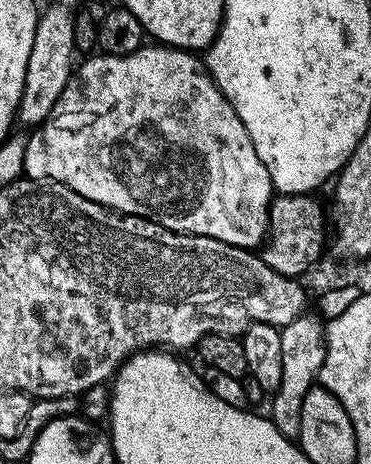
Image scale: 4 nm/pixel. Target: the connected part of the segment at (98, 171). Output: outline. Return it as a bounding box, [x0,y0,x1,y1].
[24,43,274,250]

